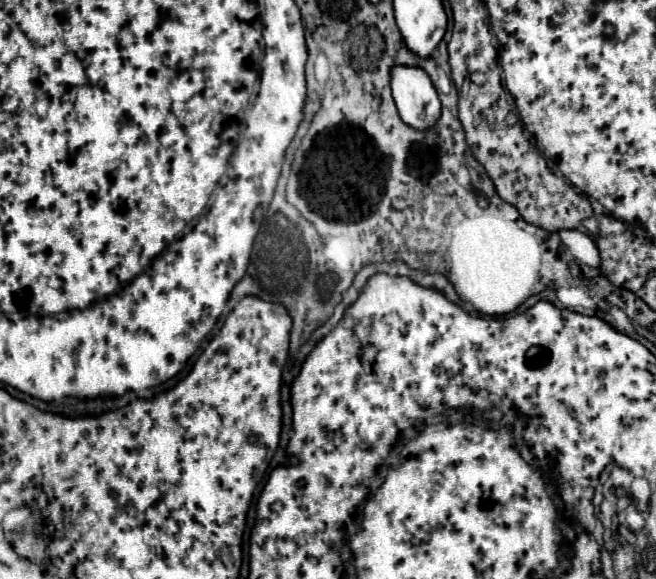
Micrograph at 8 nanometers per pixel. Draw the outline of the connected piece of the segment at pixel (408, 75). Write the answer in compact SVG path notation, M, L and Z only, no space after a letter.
M392 67L392 97L402 121L414 129L428 129L440 117L438 93L420 67Z

